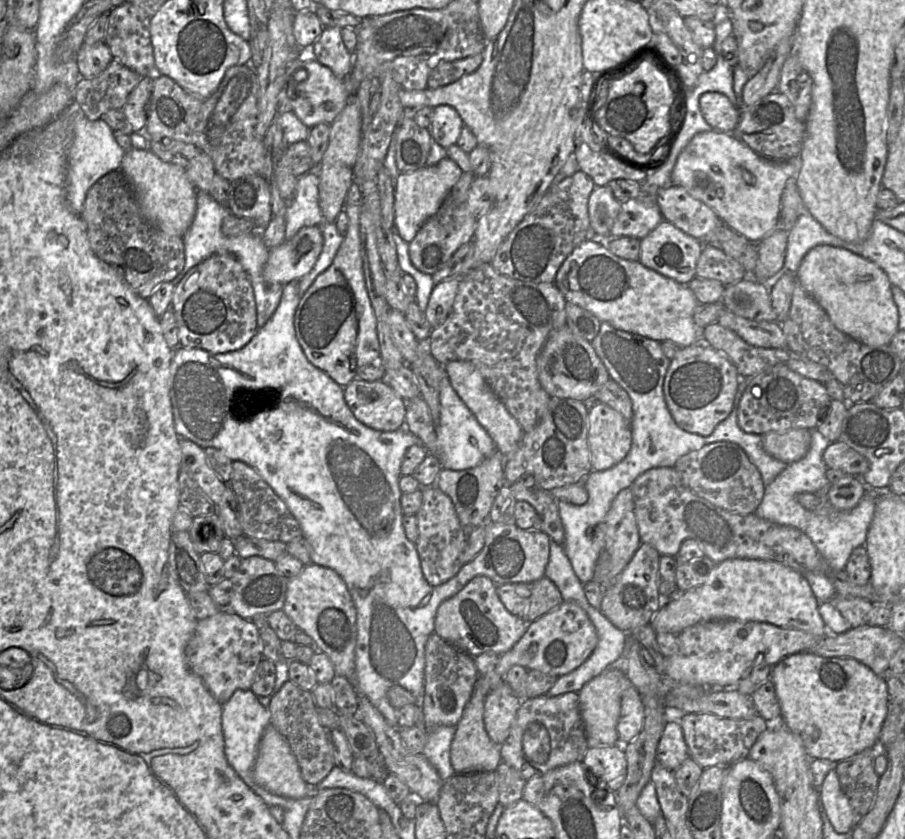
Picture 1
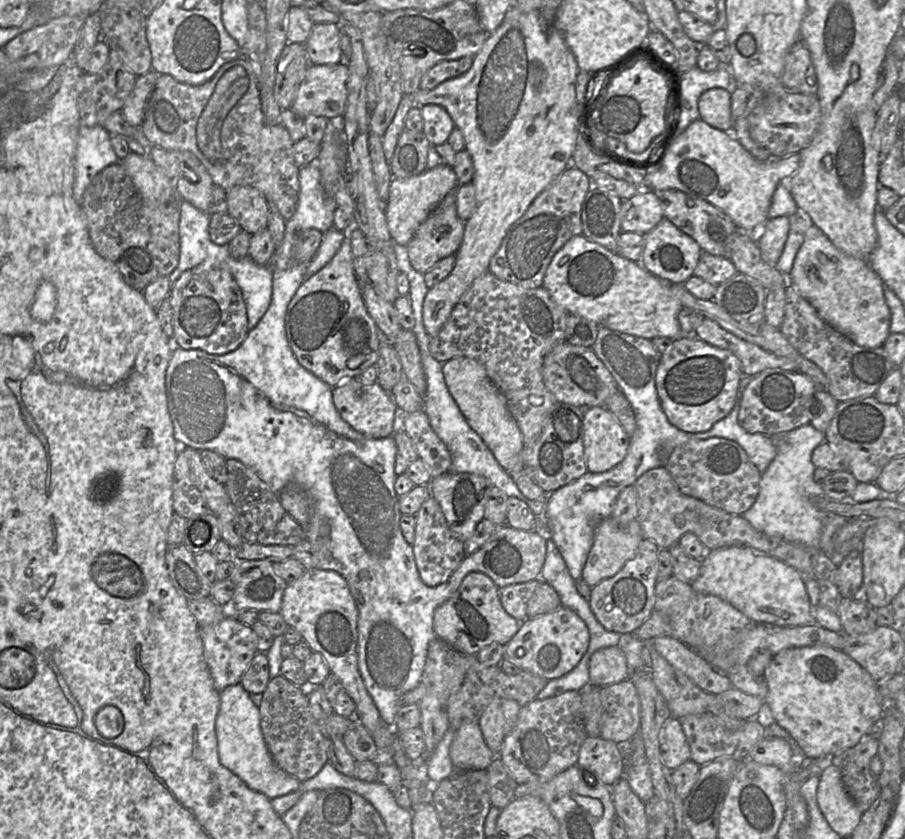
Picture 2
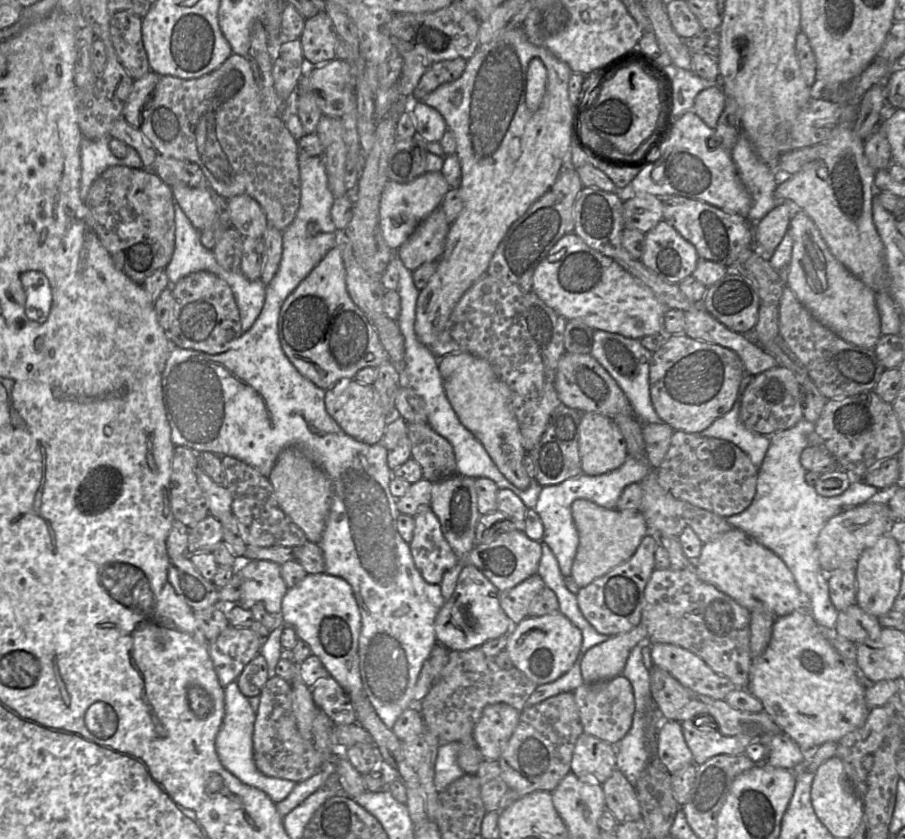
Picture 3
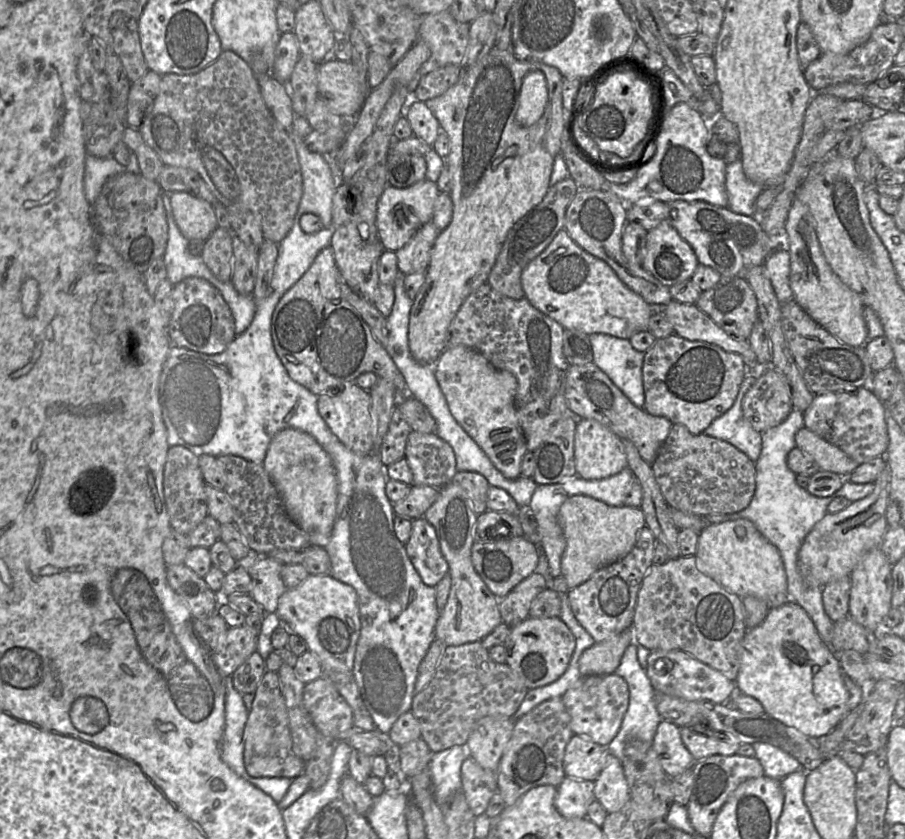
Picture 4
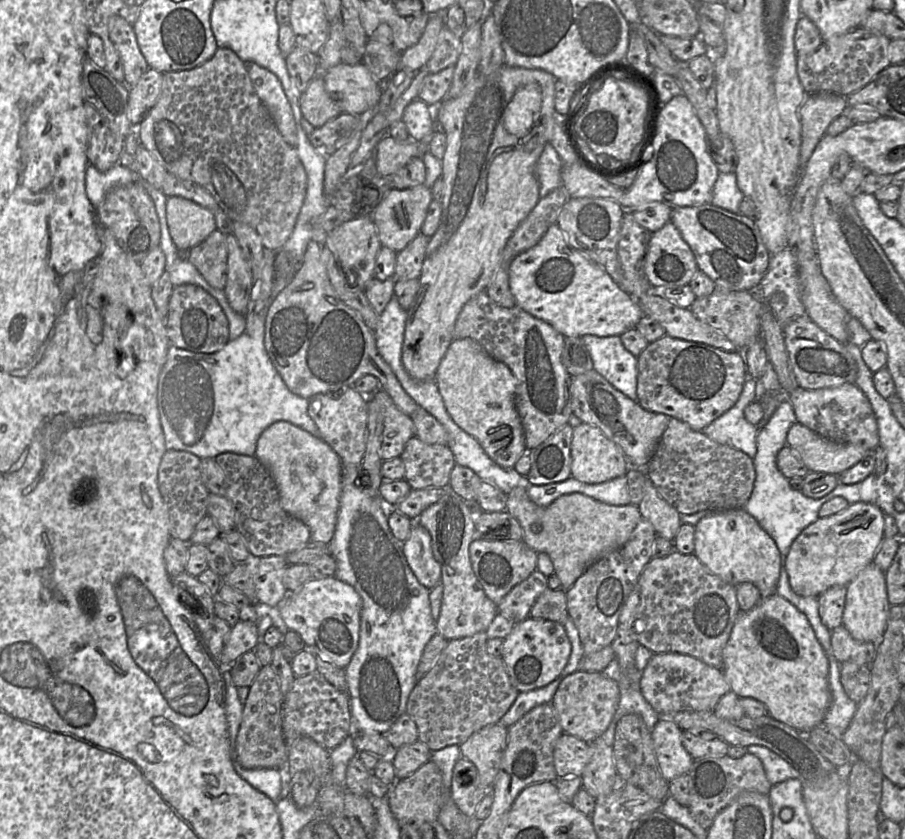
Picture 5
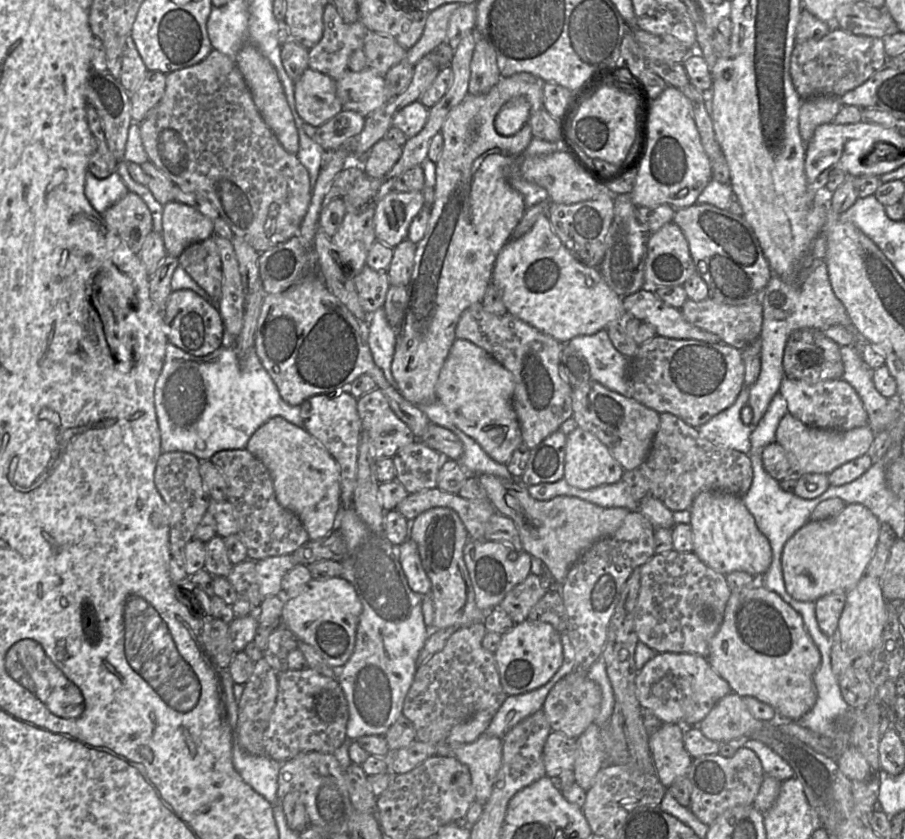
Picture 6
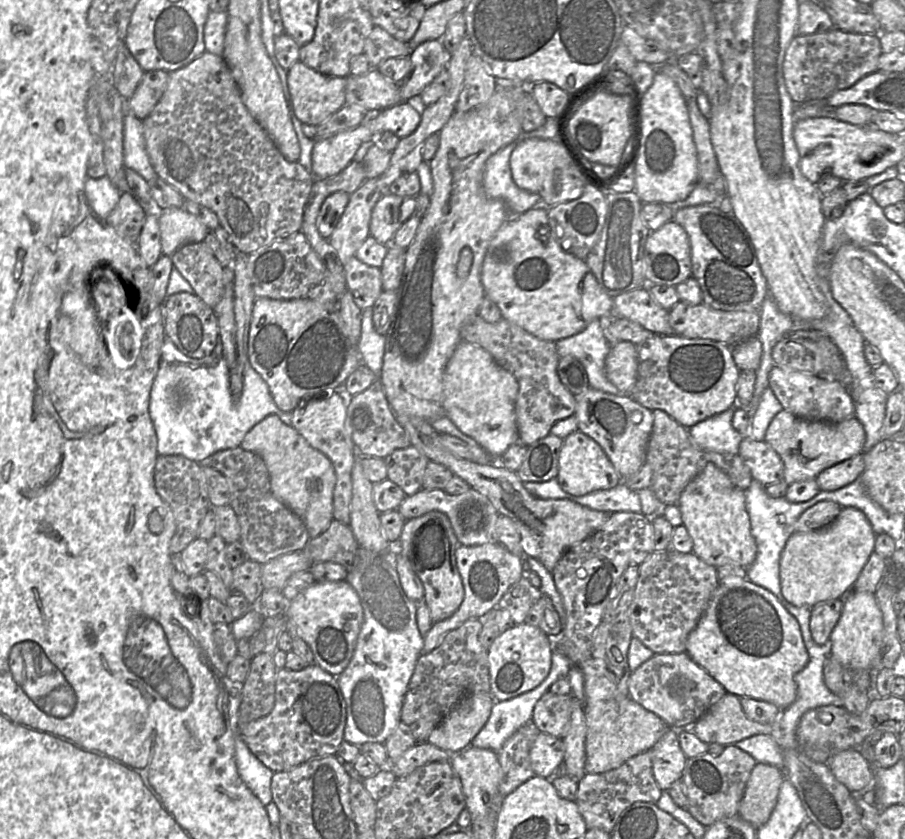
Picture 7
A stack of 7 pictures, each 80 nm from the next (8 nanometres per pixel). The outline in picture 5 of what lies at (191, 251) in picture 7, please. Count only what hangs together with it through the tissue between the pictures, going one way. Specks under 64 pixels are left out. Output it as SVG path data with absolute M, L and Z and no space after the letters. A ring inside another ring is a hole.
M213 231L205 240L189 250L188 261L212 287L223 290L227 282L226 235Z

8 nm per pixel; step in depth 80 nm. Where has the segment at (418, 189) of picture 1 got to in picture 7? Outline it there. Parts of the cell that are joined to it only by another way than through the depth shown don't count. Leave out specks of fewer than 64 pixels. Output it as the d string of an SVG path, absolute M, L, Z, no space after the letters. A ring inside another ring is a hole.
M384 194L372 210L370 235L390 245L395 233L416 210L416 196Z

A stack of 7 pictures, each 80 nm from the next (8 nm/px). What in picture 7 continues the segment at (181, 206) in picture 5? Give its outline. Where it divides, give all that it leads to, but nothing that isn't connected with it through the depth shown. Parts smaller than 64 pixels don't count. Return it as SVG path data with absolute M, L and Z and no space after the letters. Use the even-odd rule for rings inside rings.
M183 207L163 209L159 227L162 255L169 257L188 243L202 242L210 233L197 217Z

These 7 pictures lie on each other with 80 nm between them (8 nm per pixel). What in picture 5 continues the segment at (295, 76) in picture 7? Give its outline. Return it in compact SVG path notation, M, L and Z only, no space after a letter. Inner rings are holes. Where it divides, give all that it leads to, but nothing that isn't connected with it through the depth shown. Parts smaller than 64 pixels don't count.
M318 73L301 93L299 105L302 116L315 128L336 118L340 108L331 99L324 87L323 73Z

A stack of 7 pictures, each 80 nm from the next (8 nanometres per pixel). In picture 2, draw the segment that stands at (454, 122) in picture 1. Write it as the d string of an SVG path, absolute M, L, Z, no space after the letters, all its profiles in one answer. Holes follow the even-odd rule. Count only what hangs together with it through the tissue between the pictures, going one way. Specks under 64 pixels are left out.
M428 104L420 107L423 117L422 132L432 146L447 143L455 124L449 113L439 105Z

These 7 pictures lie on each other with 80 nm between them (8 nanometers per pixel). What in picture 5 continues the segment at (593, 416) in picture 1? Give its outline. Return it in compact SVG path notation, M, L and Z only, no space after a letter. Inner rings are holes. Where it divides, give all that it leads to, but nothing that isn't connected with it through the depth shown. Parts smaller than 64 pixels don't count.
M582 423L573 428L571 441L571 477L576 480L598 484L624 476L631 469L621 447L608 439L596 426Z

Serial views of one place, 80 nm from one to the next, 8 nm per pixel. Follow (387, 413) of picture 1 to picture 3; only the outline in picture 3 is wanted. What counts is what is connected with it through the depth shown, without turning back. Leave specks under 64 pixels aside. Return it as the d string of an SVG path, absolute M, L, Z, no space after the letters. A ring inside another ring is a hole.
M356 380L336 384L333 389L325 391L324 402L327 413L347 435L368 445L381 443L388 425L387 416L372 385Z

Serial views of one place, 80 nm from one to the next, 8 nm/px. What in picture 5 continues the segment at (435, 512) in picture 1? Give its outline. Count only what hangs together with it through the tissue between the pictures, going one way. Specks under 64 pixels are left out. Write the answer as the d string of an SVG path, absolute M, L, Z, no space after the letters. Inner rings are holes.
M414 522L403 553L420 584L431 590L441 582L441 565L435 560L429 532Z

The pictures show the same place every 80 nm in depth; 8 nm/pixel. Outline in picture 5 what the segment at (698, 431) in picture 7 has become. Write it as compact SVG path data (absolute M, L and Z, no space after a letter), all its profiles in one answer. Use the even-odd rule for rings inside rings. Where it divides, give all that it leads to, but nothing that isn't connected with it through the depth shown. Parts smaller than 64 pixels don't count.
M747 377L737 402L702 430L711 440L741 450L751 459L757 452L758 427L744 417L745 407L756 400L756 379Z

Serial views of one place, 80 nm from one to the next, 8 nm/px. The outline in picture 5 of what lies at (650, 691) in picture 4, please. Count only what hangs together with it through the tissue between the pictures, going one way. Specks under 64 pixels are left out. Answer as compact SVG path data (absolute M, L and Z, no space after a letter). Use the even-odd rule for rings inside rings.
M616 659L612 660L603 673L616 680L619 685L620 700L613 719L619 721L626 714L637 714L642 718L646 727L652 731L661 716L644 698L641 689L637 690L631 686L618 661Z

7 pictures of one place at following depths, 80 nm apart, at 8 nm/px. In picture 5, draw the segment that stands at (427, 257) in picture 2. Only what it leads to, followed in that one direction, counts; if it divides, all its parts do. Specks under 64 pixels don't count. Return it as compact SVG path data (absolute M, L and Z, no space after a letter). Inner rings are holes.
M418 233L403 250L397 253L395 279L419 278L429 241L430 237Z

